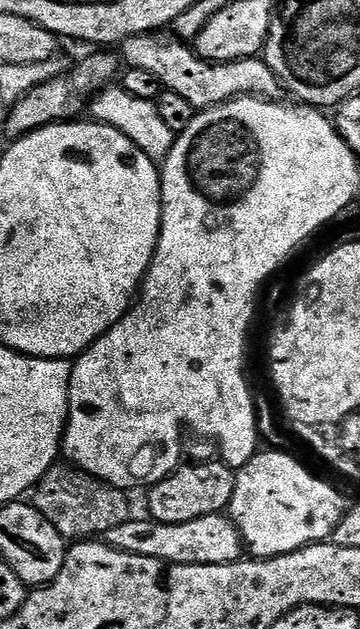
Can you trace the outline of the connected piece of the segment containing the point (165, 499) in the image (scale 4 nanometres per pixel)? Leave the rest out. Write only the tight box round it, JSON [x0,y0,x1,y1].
[147,458,236,524]

